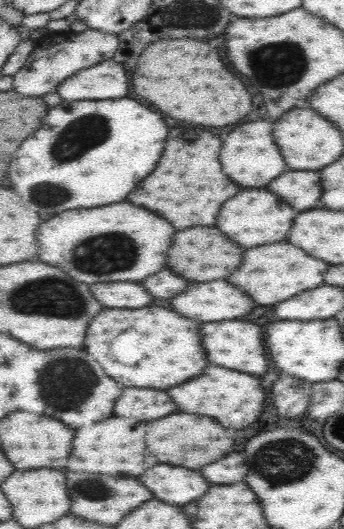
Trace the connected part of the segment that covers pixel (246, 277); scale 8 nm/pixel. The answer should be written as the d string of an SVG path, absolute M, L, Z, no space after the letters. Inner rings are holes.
M278 242L278 244L266 244L246 250L240 268L232 276L228 276L228 282L240 288L242 292L246 292L248 298L252 298L260 306L272 306L296 296L298 292L320 286L326 268L328 268L327 264L308 256L304 250L294 248L288 242Z

